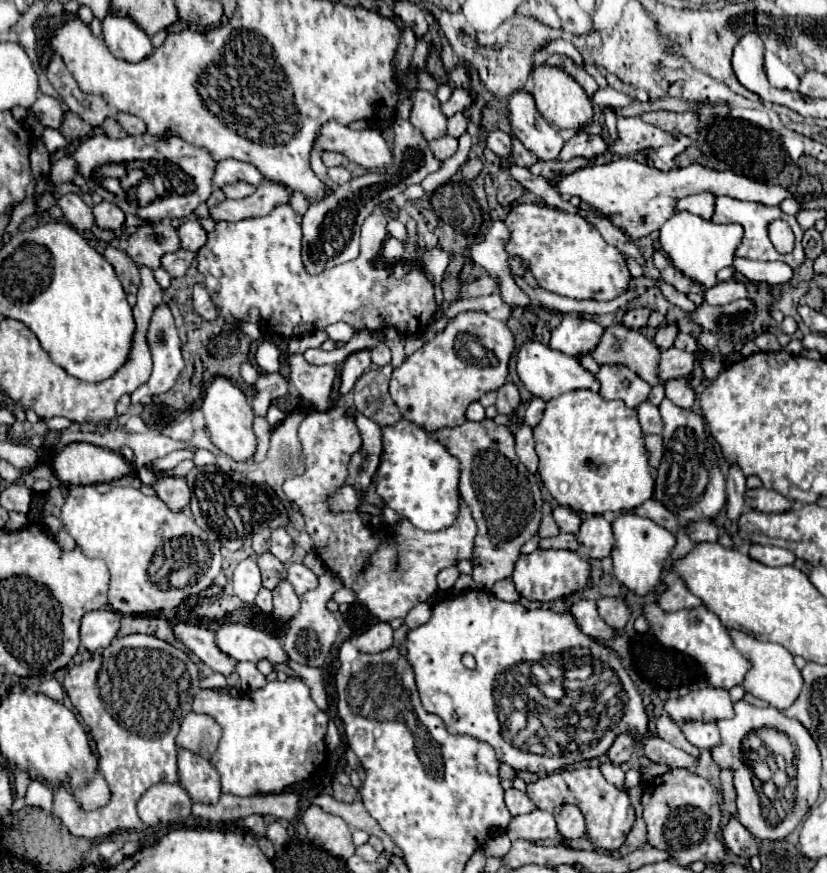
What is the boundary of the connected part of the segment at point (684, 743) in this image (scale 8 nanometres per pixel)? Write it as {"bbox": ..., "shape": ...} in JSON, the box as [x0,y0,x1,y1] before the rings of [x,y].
{"bbox":[654,714,698,758],"shape":[[[662,714],[660,718],[656,718],[654,730],[656,730],[656,736],[660,736],[662,740],[666,740],[666,742],[670,742],[670,744],[674,744],[674,746],[682,748],[684,752],[690,752],[692,756],[698,758],[698,748],[692,746],[692,744],[684,738],[684,734],[682,734],[682,730],[678,728],[678,724],[674,724],[668,716]]]}

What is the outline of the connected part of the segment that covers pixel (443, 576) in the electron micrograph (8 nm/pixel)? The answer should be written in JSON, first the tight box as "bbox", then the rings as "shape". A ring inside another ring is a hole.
{"bbox":[438,566,460,592],"shape":[[[450,566],[450,568],[442,570],[442,572],[438,574],[438,588],[440,588],[442,592],[452,590],[458,578],[460,578],[460,572],[458,572],[458,568],[456,568],[456,566]]]}

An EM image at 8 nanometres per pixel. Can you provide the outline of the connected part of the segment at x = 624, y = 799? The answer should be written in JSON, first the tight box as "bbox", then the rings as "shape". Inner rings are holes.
{"bbox":[526,766,634,850],"shape":[[[586,766],[586,768],[556,770],[544,778],[538,778],[536,782],[528,784],[526,794],[536,804],[536,808],[548,810],[548,812],[552,812],[554,808],[558,808],[562,804],[578,806],[586,818],[588,838],[596,846],[606,848],[606,850],[618,850],[634,824],[634,808],[630,804],[628,794],[624,790],[616,788],[614,784],[610,784],[598,768]]]}

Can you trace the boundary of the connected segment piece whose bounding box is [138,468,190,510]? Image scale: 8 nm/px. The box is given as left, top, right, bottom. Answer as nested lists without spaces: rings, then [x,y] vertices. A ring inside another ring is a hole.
[[[150,468],[138,470],[138,478],[142,484],[154,488],[158,498],[170,508],[170,510],[182,510],[190,502],[190,490],[186,484],[186,478],[182,476],[164,476],[158,478]]]

